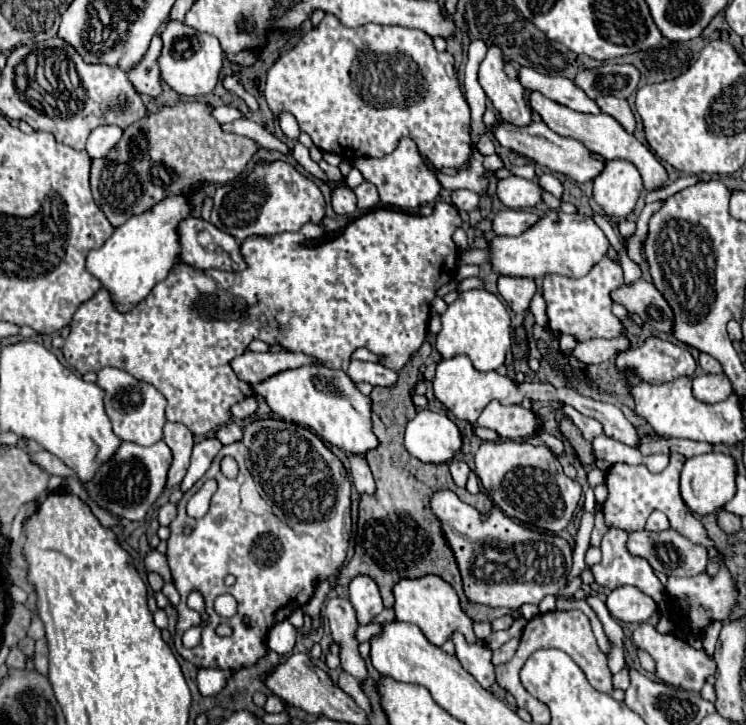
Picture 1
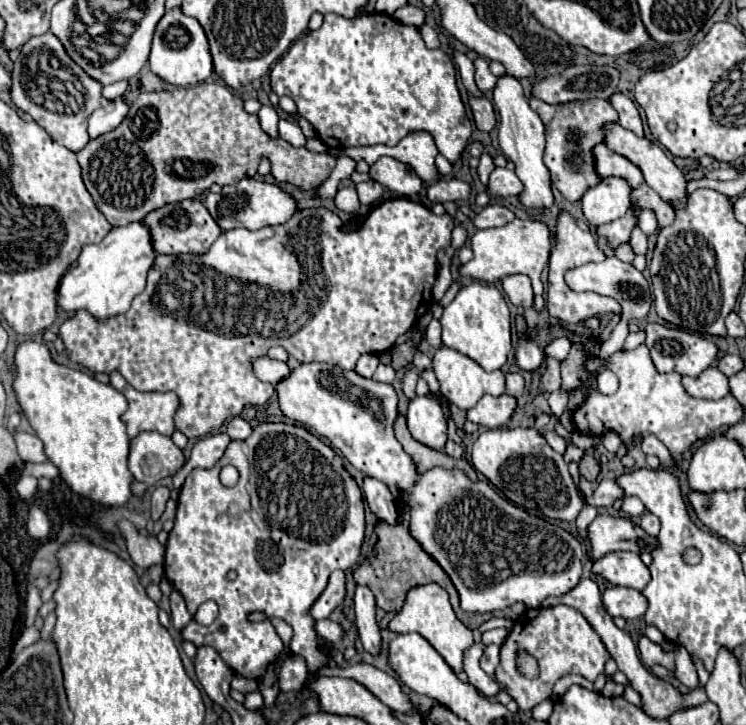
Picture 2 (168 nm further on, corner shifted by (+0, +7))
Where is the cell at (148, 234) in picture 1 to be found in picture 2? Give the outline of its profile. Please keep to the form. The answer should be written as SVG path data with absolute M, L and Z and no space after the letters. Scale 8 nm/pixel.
M143 223L115 227L101 243L85 245L79 257L69 265L59 283L57 305L67 313L87 311L97 321L121 315L131 307L133 297L145 289L147 271L153 261L155 251L151 247L151 233Z

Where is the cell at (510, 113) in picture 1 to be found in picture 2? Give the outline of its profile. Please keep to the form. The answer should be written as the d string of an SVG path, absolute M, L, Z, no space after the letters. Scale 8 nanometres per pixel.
M511 75L499 77L493 97L495 97L495 105L501 115L499 147L501 147L503 155L515 163L515 173L517 173L519 181L523 183L523 191L517 195L517 199L527 209L551 209L551 205L553 205L551 177L543 163L543 149L545 149L543 121L539 119L539 115L535 115L535 111L531 111L529 101L523 95L521 83Z

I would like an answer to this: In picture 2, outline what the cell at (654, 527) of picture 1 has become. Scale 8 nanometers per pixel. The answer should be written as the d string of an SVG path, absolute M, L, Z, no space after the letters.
M645 513L643 515L643 519L641 519L641 529L647 533L647 535L651 535L651 537L655 537L657 533L659 533L659 519L655 519L655 515L651 515L651 513Z

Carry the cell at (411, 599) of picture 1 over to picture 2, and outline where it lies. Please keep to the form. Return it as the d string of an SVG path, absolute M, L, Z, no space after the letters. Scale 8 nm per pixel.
M429 583L423 587L411 589L405 599L403 609L393 617L389 627L393 633L411 633L411 631L419 633L437 649L437 653L445 659L445 663L457 675L463 671L463 653L465 653L465 649L469 649L473 645L473 633L467 627L463 627L463 623L457 619L449 599L447 599L447 591L443 591L437 583Z

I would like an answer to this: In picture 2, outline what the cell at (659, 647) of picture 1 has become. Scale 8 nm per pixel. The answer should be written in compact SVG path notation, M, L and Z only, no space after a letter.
M647 637L639 639L639 657L643 661L645 667L653 667L653 665L663 665L669 671L673 669L673 653L665 653L659 645L651 643Z

